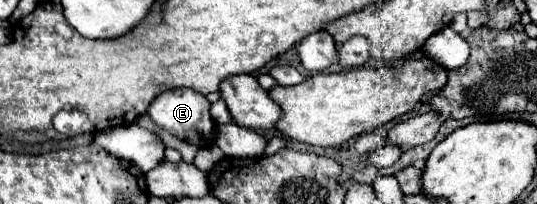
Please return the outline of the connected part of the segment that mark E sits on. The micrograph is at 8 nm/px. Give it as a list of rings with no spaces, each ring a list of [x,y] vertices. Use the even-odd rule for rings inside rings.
[[[173,89],[161,93],[149,107],[149,117],[181,141],[201,137],[195,133],[213,131],[215,123],[209,115],[209,101],[193,89]],[[207,121],[207,129],[203,125]]]

